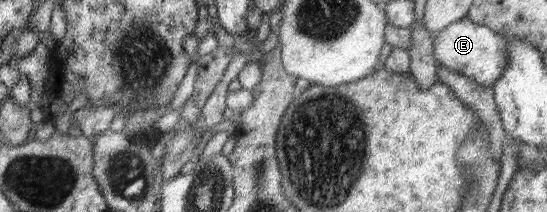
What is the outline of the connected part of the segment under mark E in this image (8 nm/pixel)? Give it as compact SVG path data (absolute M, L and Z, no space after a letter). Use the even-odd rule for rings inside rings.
M464 17L443 31L434 32L434 56L438 63L451 71L470 77L479 85L491 88L503 75L508 64L507 42L502 34L495 33L485 25L477 25Z

